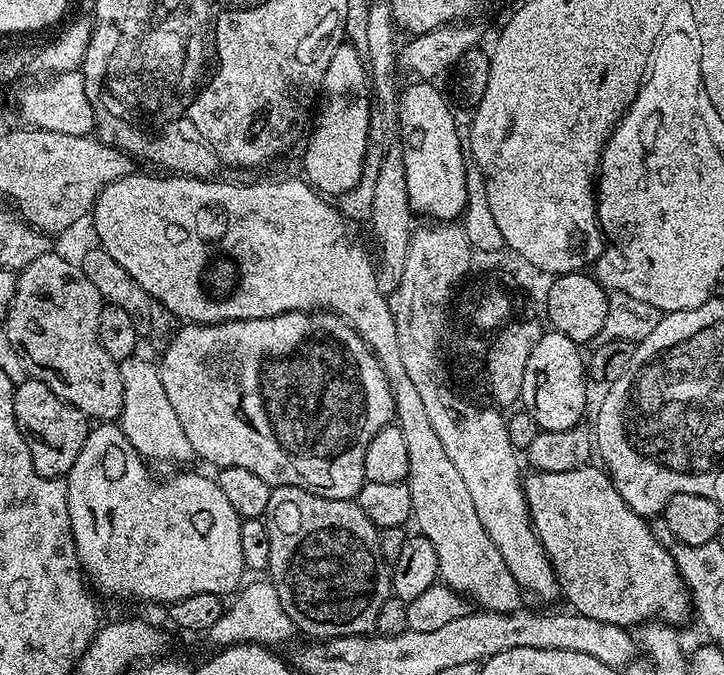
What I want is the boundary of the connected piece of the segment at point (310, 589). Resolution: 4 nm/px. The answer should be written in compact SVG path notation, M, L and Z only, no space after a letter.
M278 486L272 489L270 502L266 506L262 517L264 525L270 530L270 562L266 569L274 590L278 590L278 599L286 614L290 614L292 623L296 625L301 633L305 632L308 638L315 638L317 641L332 640L335 636L366 636L376 632L378 622L378 610L382 608L382 602L386 602L388 596L393 595L392 590L392 569L389 561L380 559L380 547L378 546L378 529L362 514L355 500L331 500L322 498L313 492L302 490L298 486Z

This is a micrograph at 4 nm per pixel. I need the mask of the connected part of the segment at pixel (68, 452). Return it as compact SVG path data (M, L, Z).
M25 378L15 385L15 389L14 418L18 422L18 430L22 430L26 438L34 470L43 476L67 477L88 437L89 417L82 410L70 406L70 402L58 398L58 394L54 394L54 390L41 380Z

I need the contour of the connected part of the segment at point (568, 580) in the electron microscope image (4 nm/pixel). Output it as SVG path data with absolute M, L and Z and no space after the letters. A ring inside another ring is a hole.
M592 467L561 472L533 471L532 477L523 481L532 526L546 554L552 559L552 569L556 571L563 599L572 603L569 604L571 611L577 616L598 618L598 622L610 622L623 628L641 622L667 622L672 626L680 626L688 612L690 616L694 604L676 568L676 560L667 547L664 549L660 545L659 538L648 525L651 523L626 506L611 475Z

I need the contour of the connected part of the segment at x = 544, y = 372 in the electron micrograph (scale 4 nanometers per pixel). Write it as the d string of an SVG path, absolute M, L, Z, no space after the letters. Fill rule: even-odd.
M551 330L545 331L530 351L519 403L545 432L565 432L585 419L584 407L588 404L590 380L586 375L585 357L580 357L580 352L581 345L566 338L566 334Z

